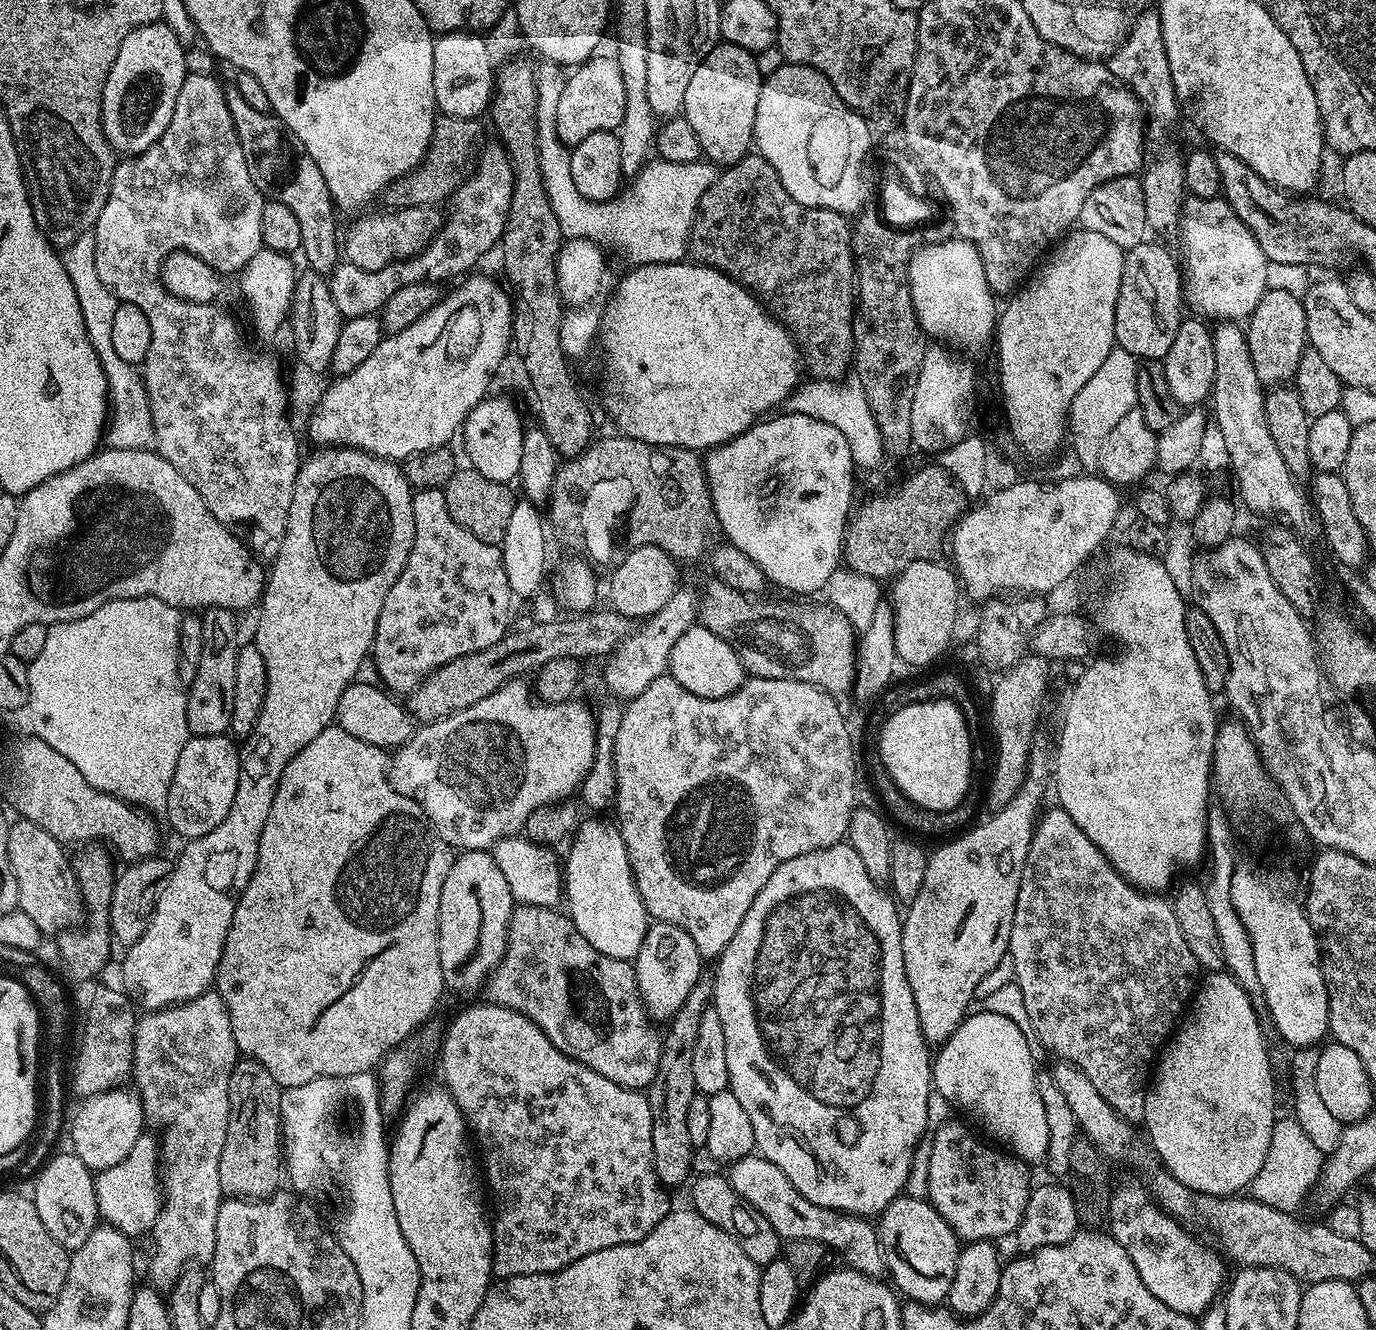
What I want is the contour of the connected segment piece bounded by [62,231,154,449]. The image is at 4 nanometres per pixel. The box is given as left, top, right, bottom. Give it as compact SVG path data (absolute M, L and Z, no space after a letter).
M95 231L83 232L69 248L63 249L62 259L66 274L70 274L70 282L74 282L74 292L78 294L78 304L82 306L82 322L86 322L86 334L98 354L108 379L110 397L110 427L106 432L106 440L113 448L145 448L153 443L152 407L148 401L148 391L144 385L141 369L135 364L127 364L114 350L114 341L110 338L110 329L114 323L114 310L118 310L121 301L98 278L98 262L96 261Z

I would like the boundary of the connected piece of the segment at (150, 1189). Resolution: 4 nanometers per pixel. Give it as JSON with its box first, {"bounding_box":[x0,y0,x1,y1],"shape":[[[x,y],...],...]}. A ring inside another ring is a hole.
{"bounding_box":[95,1134,162,1238],"shape":[[[145,1134],[134,1142],[130,1154],[118,1162],[118,1166],[110,1166],[110,1170],[95,1173],[96,1197],[100,1220],[114,1226],[122,1234],[137,1238],[151,1233],[154,1222],[160,1213],[162,1203],[162,1172],[158,1167],[158,1140],[154,1135]]]}

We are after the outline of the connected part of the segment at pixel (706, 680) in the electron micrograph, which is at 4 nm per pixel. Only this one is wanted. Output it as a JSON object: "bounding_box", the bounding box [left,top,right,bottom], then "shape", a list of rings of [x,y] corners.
{"bounding_box":[668,626,746,698],"shape":[[[694,626],[686,630],[686,634],[682,634],[678,642],[674,642],[668,659],[668,672],[683,688],[690,690],[690,694],[698,694],[702,698],[726,698],[737,692],[746,679],[746,669],[736,649],[722,638],[718,638],[718,634],[714,634],[709,628],[703,626]]]}

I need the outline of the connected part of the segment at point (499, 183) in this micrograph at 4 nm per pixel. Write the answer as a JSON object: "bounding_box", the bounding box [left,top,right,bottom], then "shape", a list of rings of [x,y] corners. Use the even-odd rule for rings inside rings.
{"bounding_box":[327,142,514,320],"shape":[[[493,142],[483,152],[484,149],[479,153],[474,171],[463,184],[456,187],[447,201],[446,223],[417,256],[397,260],[377,272],[362,270],[347,262],[340,263],[332,271],[332,275],[327,277],[328,289],[330,294],[334,294],[334,306],[338,306],[341,317],[353,320],[359,316],[376,316],[390,294],[402,290],[402,286],[427,283],[439,285],[440,280],[448,280],[451,276],[463,277],[475,269],[472,267],[495,244],[497,247],[503,241],[504,227],[510,214],[510,198],[514,194],[512,164],[504,145],[499,142]]]}

